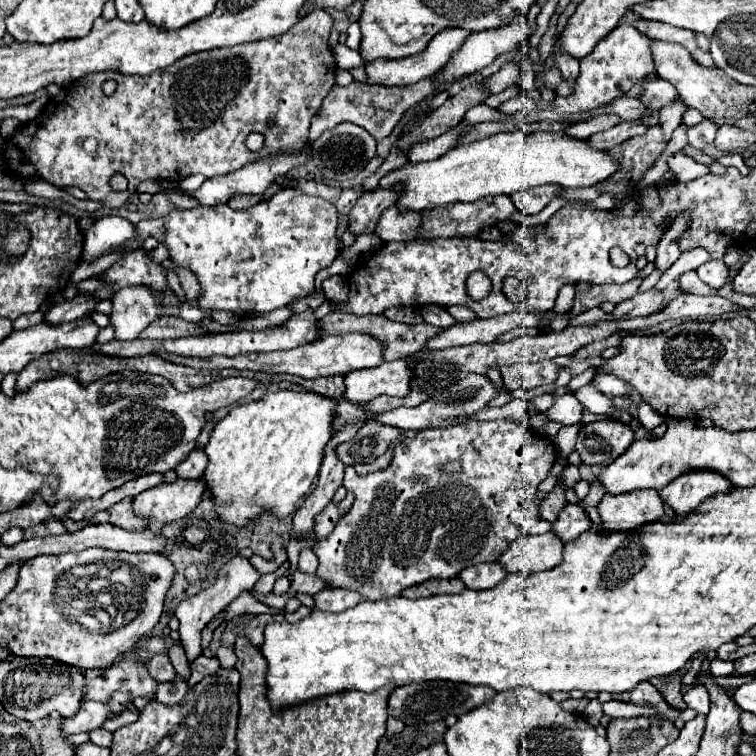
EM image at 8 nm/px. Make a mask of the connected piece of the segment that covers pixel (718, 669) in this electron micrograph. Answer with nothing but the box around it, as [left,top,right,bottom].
[712,659,734,675]

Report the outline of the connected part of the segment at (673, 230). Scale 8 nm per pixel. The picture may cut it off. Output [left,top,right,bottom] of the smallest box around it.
[654,215,688,271]

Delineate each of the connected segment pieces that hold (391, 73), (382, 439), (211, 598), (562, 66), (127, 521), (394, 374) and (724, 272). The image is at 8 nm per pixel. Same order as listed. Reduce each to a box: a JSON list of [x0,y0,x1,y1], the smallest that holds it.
[[366,29,470,85],[336,421,402,465],[174,555,260,663],[554,45,578,87],[108,499,146,529],[344,359,412,405],[696,261,728,289]]

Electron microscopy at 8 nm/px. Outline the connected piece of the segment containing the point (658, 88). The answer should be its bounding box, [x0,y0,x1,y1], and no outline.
[640,77,678,109]

